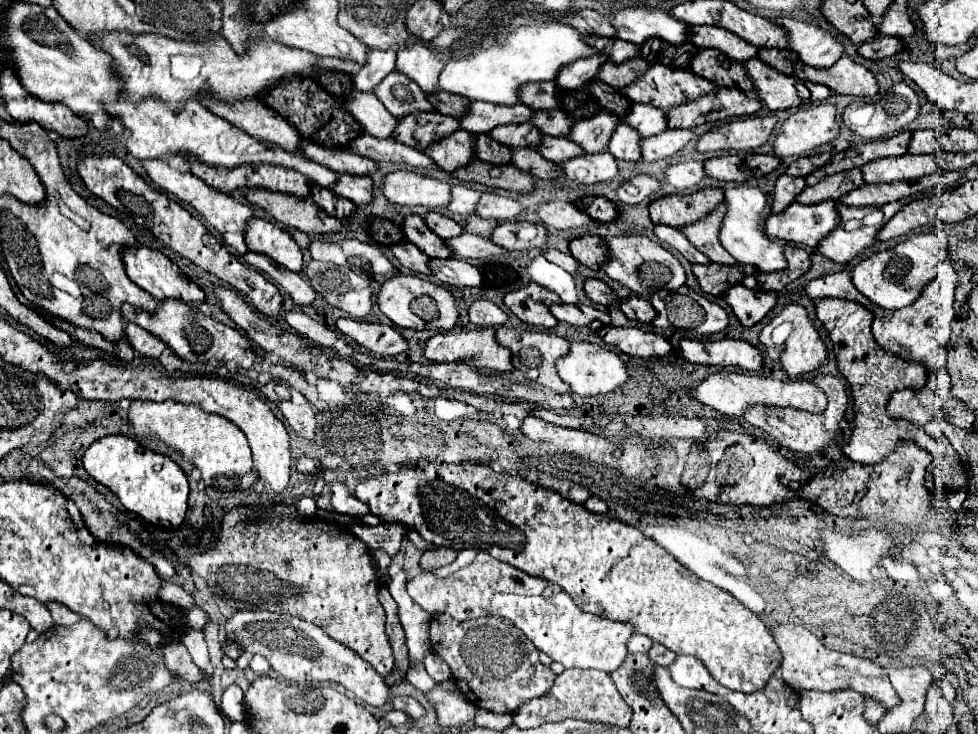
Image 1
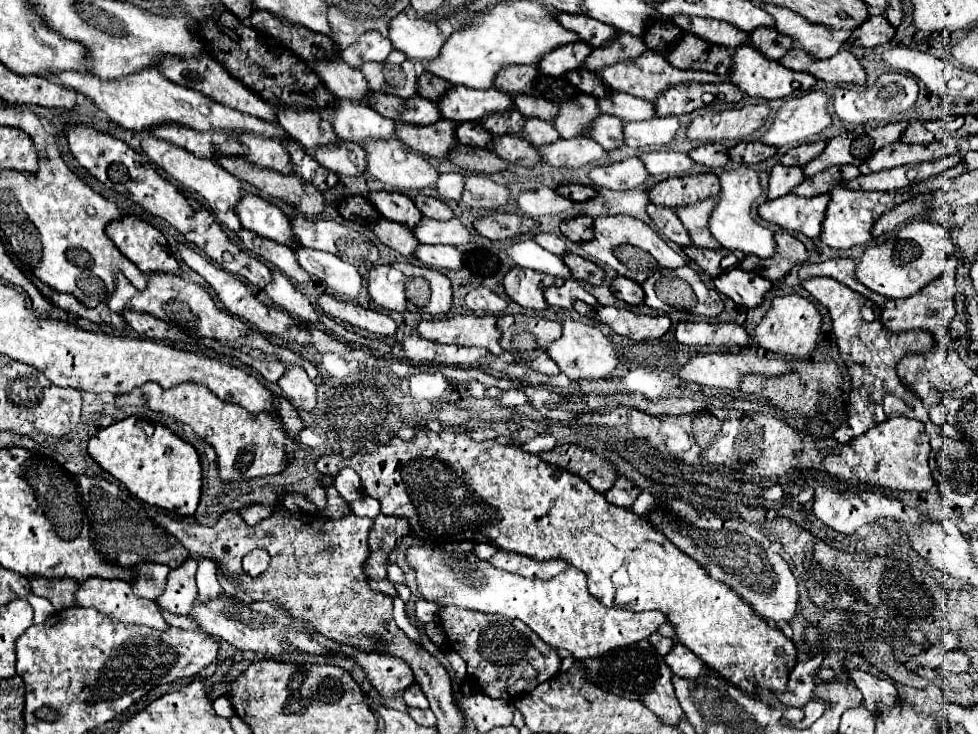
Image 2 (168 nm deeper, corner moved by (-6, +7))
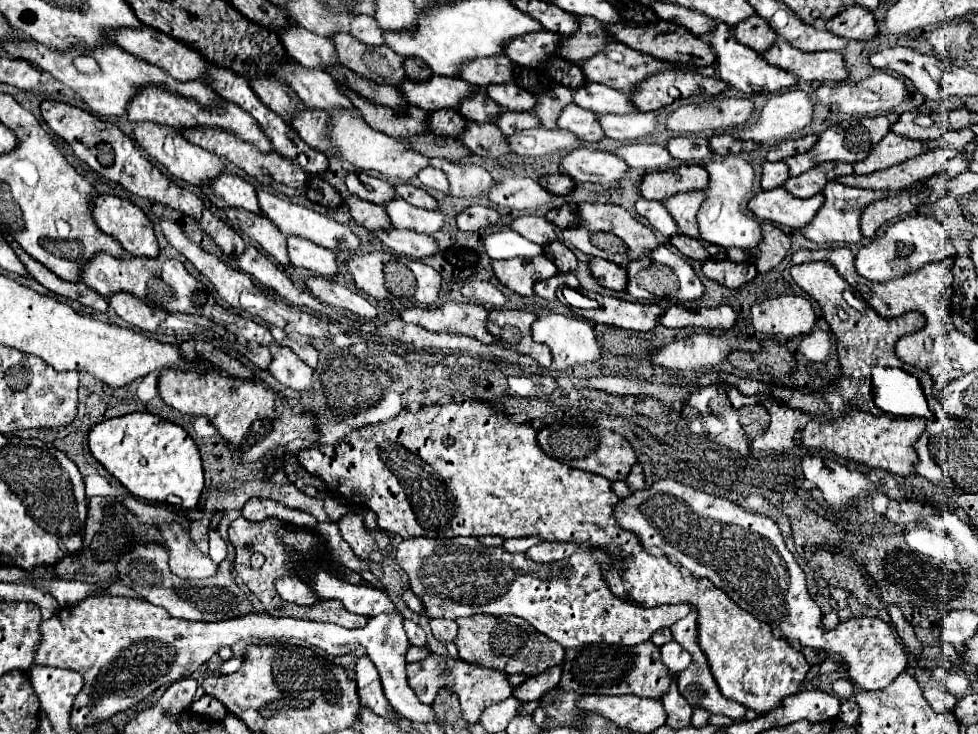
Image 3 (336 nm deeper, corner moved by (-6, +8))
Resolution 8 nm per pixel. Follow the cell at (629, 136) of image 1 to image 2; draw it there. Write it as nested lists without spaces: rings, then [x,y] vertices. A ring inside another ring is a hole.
[[[601,113],[589,123],[587,137],[597,141],[605,151],[617,149],[623,145],[623,123],[613,115]]]

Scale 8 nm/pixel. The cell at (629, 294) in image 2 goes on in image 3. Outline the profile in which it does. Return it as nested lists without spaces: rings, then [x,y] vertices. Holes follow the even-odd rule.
[[[591,258],[591,272],[593,278],[613,292],[625,292],[627,290],[627,270],[621,266],[615,266],[613,262],[607,262],[603,258]]]

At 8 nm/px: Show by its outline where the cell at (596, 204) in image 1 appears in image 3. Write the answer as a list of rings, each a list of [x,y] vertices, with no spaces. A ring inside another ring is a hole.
[[[559,174],[543,176],[543,178],[539,178],[539,184],[545,190],[549,190],[551,194],[557,194],[557,196],[567,196],[575,188],[575,182],[569,176],[559,176]]]

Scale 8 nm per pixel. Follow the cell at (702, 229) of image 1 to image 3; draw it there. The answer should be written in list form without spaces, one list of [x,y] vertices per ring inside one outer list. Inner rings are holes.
[[[695,190],[695,192],[685,192],[685,194],[677,194],[677,196],[663,200],[663,206],[675,218],[681,234],[691,236],[691,238],[699,238],[695,214],[697,214],[699,206],[703,204],[703,198],[705,198],[703,190]]]

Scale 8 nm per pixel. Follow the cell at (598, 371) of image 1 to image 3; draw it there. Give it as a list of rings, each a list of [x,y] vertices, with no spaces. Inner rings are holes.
[[[563,314],[539,316],[539,320],[533,324],[533,340],[549,346],[549,350],[553,354],[553,368],[555,370],[567,370],[571,366],[595,362],[601,358],[601,348],[597,344],[591,324],[585,320],[577,320],[573,316],[563,316]]]

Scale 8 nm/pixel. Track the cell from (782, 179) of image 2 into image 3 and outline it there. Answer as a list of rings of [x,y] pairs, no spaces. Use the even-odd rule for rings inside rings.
[[[765,162],[763,164],[763,178],[761,178],[763,190],[779,188],[787,182],[787,178],[789,178],[789,170],[785,162]]]

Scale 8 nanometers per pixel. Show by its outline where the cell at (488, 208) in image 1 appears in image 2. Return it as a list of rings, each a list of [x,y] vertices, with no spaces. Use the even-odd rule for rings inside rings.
[[[479,173],[479,175],[465,177],[461,201],[467,207],[497,211],[499,207],[507,205],[507,199],[509,199],[509,191],[503,185],[497,185],[495,181],[491,181],[487,175]]]

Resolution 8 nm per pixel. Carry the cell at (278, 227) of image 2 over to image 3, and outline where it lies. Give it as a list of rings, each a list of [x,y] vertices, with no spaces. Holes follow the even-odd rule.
[[[223,172],[209,188],[203,188],[203,192],[217,208],[243,208],[255,214],[263,214],[255,188],[231,172]]]

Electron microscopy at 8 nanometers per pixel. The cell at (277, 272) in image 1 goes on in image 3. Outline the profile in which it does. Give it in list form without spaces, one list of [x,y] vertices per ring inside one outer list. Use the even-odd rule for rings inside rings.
[[[227,208],[225,214],[229,224],[245,238],[257,242],[265,254],[275,258],[285,268],[291,266],[291,260],[287,258],[287,236],[283,236],[269,218],[239,208]]]

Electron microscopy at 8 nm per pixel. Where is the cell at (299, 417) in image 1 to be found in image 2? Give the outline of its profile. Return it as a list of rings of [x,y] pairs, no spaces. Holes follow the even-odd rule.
[[[287,365],[285,375],[277,381],[277,385],[295,409],[311,411],[315,407],[315,383],[307,377],[303,367]]]

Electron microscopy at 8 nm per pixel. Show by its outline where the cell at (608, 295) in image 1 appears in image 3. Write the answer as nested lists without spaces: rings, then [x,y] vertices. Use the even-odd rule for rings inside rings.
[[[555,240],[555,242],[547,244],[545,246],[545,256],[551,258],[551,262],[559,268],[559,272],[575,272],[577,266],[579,266],[575,254],[561,240]]]

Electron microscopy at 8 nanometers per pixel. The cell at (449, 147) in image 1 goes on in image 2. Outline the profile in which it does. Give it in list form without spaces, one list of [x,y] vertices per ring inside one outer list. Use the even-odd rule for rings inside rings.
[[[439,119],[437,123],[423,127],[395,121],[395,135],[399,135],[397,139],[409,149],[429,157],[447,157],[447,151],[457,145],[455,123],[451,123],[449,119]]]

